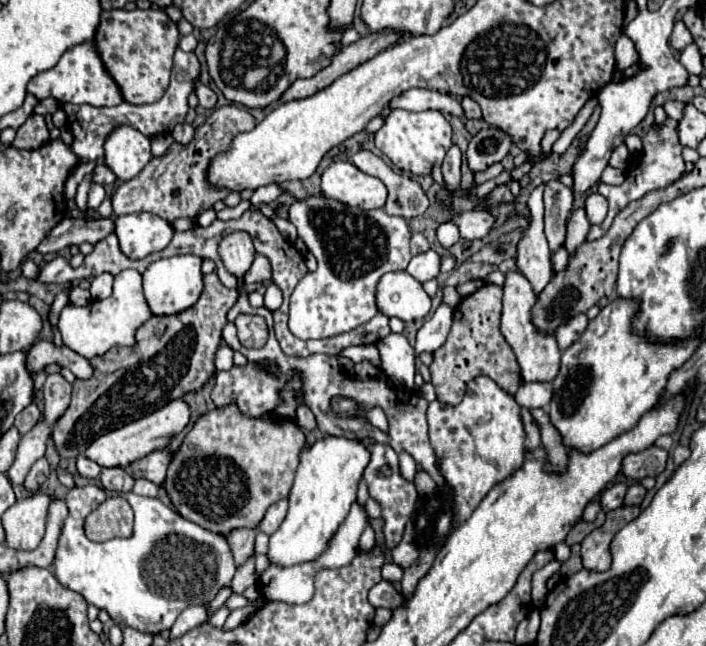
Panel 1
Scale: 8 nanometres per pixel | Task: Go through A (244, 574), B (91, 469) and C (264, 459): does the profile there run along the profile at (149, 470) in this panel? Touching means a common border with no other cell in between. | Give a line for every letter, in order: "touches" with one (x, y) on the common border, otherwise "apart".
A: apart
B: apart
C: touches (166, 470)

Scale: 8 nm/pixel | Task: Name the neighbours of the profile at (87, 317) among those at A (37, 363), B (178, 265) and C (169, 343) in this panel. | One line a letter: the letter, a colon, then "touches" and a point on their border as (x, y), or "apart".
A: touches (75, 351)
B: touches (144, 296)
C: touches (107, 350)

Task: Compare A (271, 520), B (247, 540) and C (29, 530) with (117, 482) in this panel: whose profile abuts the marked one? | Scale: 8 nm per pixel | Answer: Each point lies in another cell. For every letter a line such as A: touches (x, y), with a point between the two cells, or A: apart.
A: apart
B: apart
C: apart

